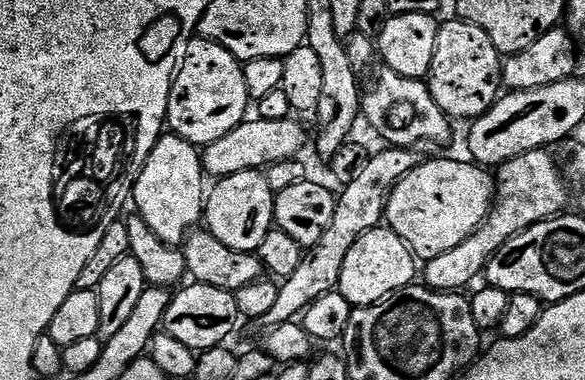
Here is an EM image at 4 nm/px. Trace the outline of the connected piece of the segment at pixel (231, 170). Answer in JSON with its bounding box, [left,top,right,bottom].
[201,117,306,179]

